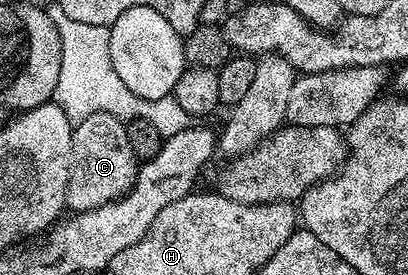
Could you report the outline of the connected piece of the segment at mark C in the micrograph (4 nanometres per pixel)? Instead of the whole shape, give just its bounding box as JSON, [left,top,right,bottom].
[67,113,138,212]

